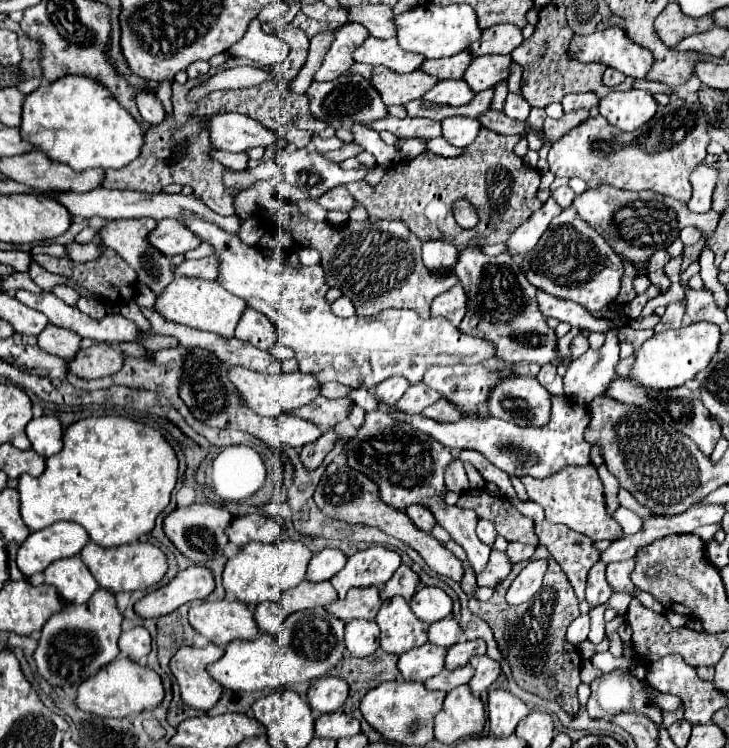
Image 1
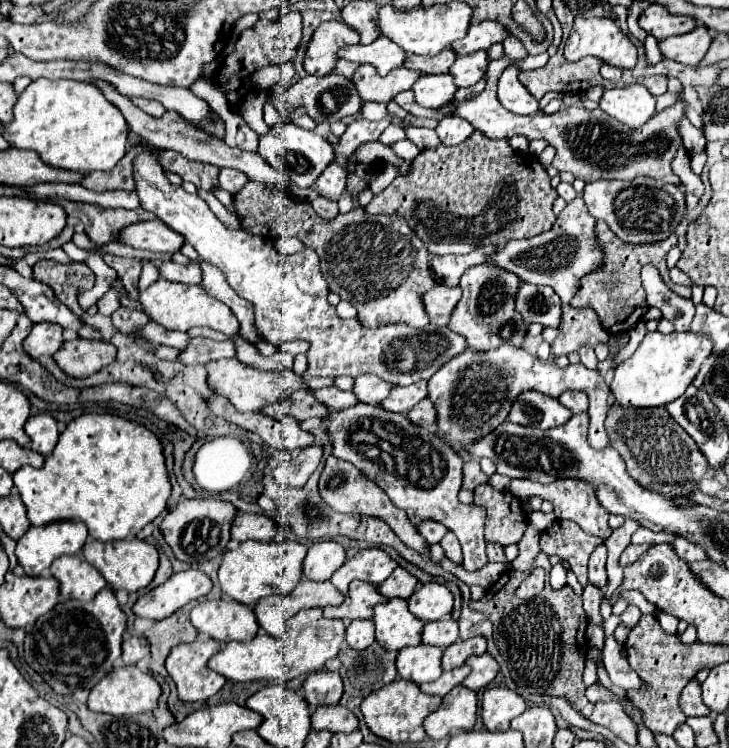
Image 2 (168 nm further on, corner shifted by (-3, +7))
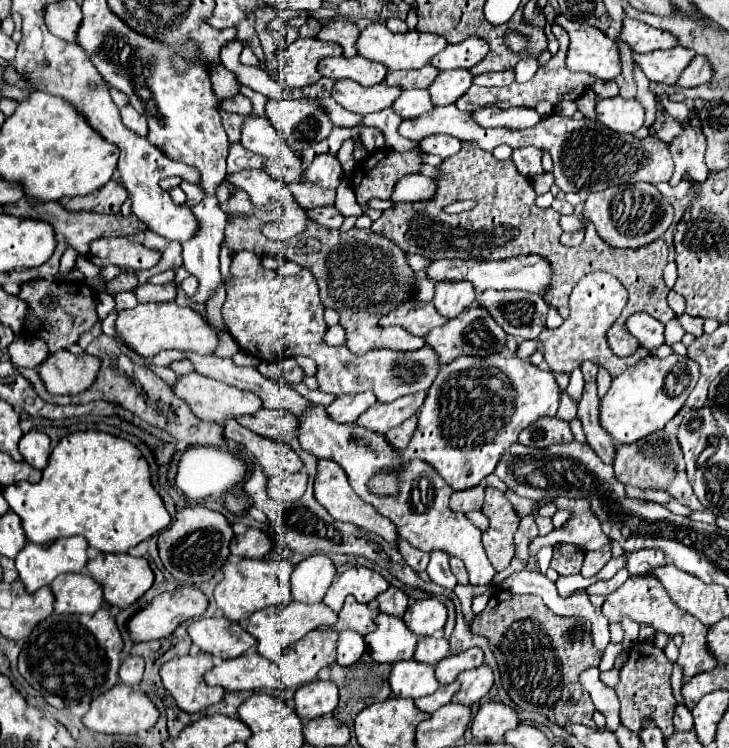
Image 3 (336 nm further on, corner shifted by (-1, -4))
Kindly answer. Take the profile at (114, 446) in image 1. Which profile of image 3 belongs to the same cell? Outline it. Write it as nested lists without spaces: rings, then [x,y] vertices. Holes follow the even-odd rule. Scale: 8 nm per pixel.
[[[96,430],[74,432],[62,438],[50,454],[48,466],[42,472],[42,480],[38,484],[10,484],[4,488],[4,498],[8,506],[20,516],[28,542],[34,544],[46,544],[58,538],[80,534],[88,540],[92,548],[100,552],[120,554],[128,552],[128,548],[140,544],[142,540],[162,532],[170,524],[170,514],[166,512],[162,498],[150,484],[150,468],[140,450],[128,440]]]

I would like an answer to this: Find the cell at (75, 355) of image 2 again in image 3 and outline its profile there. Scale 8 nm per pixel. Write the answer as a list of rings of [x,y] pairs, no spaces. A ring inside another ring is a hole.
[[[58,350],[40,364],[38,374],[50,394],[78,394],[94,382],[94,376],[98,374],[98,358]]]

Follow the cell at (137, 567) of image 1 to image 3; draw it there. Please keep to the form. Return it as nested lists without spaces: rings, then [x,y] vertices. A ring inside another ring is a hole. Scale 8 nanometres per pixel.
[[[98,554],[88,560],[86,572],[102,586],[104,600],[118,608],[134,604],[154,582],[148,560],[130,554]]]

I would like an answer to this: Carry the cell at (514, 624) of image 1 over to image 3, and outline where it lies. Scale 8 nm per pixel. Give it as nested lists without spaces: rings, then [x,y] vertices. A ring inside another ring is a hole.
[[[496,590],[484,612],[474,618],[470,630],[490,642],[498,660],[502,686],[516,708],[542,714],[562,728],[570,724],[596,728],[592,722],[594,704],[578,678],[582,670],[600,664],[602,652],[592,642],[590,624],[580,622],[582,618],[556,616],[544,606],[540,596],[518,596],[508,590]]]

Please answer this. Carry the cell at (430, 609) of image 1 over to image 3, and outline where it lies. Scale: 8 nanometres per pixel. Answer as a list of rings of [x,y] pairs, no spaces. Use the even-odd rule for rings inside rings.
[[[438,598],[416,600],[408,606],[402,620],[416,636],[432,636],[446,624],[446,606]]]

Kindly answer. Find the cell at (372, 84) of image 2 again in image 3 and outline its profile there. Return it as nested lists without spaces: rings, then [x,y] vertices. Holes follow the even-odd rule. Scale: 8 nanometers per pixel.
[[[338,80],[332,88],[332,98],[346,110],[356,112],[360,116],[366,116],[370,112],[380,112],[384,108],[390,108],[390,104],[396,100],[400,88],[390,88],[384,82],[378,86],[362,88],[354,84],[354,80]]]

